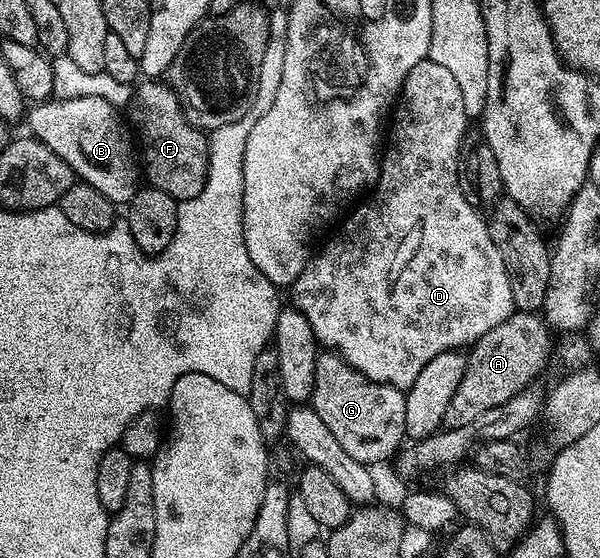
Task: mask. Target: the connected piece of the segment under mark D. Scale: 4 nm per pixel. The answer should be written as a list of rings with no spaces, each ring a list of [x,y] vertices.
[[[426,58],[423,62],[419,62],[411,70],[411,74],[407,74],[401,87],[400,97],[392,109],[391,123],[387,128],[387,143],[384,145],[381,158],[381,177],[368,197],[370,200],[366,199],[364,202],[358,203],[344,217],[345,225],[326,242],[325,249],[318,256],[316,253],[310,259],[303,274],[299,274],[299,278],[291,285],[292,307],[299,309],[307,318],[307,322],[311,322],[311,330],[315,330],[318,345],[342,356],[346,364],[350,364],[352,368],[359,370],[367,378],[380,384],[389,384],[392,388],[408,390],[411,382],[415,382],[415,378],[419,378],[419,370],[423,370],[423,366],[427,366],[427,362],[431,362],[431,358],[435,358],[435,354],[468,349],[476,344],[479,338],[483,338],[483,334],[487,334],[487,330],[495,330],[495,326],[499,326],[499,322],[507,322],[507,318],[512,316],[515,311],[507,266],[503,266],[503,254],[499,254],[499,250],[491,238],[486,217],[474,208],[471,202],[467,202],[467,198],[459,186],[457,170],[461,162],[461,149],[467,140],[465,127],[468,124],[471,124],[471,117],[463,110],[463,94],[452,74],[434,60]]]

